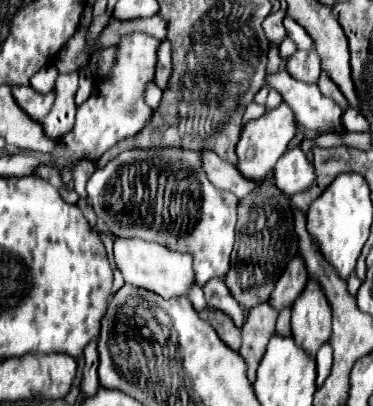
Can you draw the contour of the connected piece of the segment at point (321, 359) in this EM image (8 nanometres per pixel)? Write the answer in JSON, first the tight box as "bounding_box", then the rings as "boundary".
{"bounding_box":[316,344,332,386],"boundary":[[[322,344],[322,348],[316,354],[316,364],[318,364],[318,386],[322,384],[322,380],[326,380],[326,376],[330,374],[332,368],[332,348],[330,344]]]}

